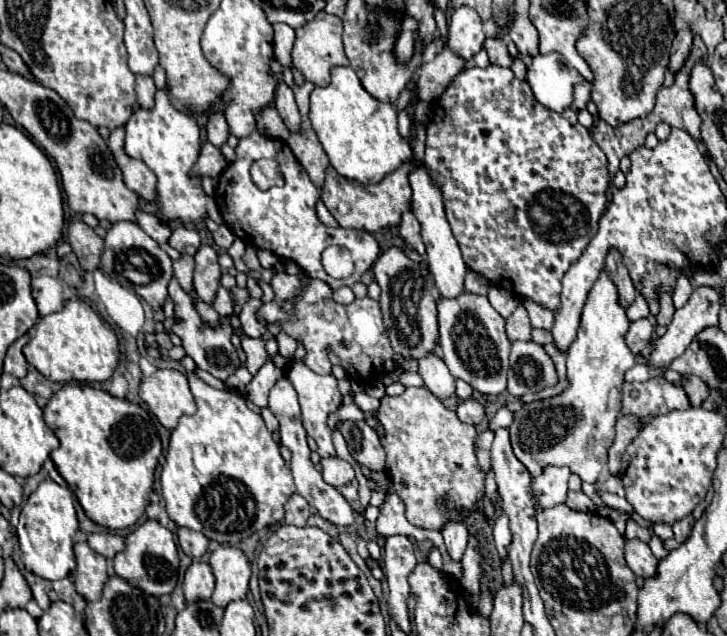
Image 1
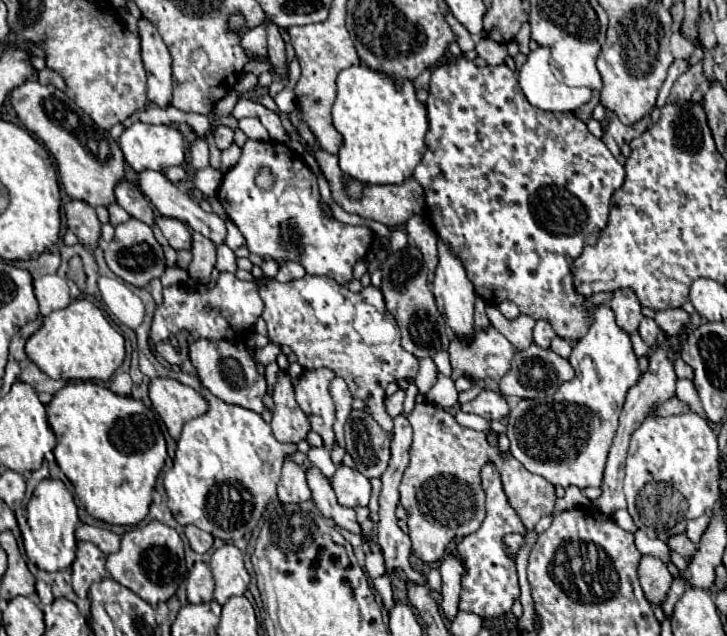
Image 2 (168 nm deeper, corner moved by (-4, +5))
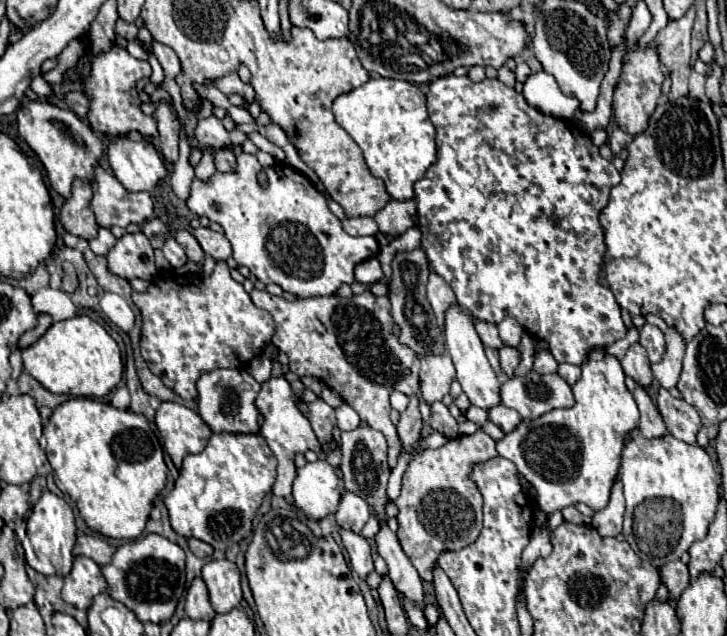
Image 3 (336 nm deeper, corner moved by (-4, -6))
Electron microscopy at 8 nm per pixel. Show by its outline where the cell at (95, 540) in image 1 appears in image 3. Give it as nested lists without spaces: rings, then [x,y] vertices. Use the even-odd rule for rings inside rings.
[[[80,534],[76,538],[76,546],[74,546],[74,556],[78,556],[78,554],[92,558],[98,566],[104,566],[104,564],[108,564],[112,560],[114,548],[106,540],[98,538],[98,536]]]

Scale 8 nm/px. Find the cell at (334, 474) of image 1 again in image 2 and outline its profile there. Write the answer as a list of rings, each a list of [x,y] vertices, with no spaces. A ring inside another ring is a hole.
[[[340,463],[330,483],[332,483],[332,489],[340,505],[344,507],[366,507],[368,505],[372,487],[370,487],[370,481],[356,469],[350,469],[344,463]]]

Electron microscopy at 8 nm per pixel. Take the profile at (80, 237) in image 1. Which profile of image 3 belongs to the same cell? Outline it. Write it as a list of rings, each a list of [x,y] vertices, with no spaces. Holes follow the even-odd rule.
[[[76,178],[72,182],[72,194],[60,210],[60,222],[64,218],[64,228],[70,234],[76,234],[84,240],[96,238],[96,234],[98,234],[98,224],[96,224],[94,212],[90,208],[92,194],[94,194],[92,182]]]

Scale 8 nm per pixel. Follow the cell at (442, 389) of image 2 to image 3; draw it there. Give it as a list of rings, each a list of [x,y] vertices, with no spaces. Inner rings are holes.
[[[434,402],[430,406],[430,426],[432,430],[448,436],[448,438],[456,438],[458,436],[458,424],[456,420],[450,416],[448,408],[442,402]]]

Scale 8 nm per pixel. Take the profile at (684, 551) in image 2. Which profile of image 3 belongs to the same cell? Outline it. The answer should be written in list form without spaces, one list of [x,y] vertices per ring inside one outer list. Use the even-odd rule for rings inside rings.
[[[676,560],[674,564],[666,564],[666,568],[660,570],[662,582],[668,588],[668,594],[672,600],[678,600],[680,594],[688,588],[690,584],[690,576],[688,576],[688,566],[682,564],[680,560]]]

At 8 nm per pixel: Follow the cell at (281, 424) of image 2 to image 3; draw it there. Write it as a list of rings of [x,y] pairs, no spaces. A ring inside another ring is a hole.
[[[272,376],[268,382],[264,382],[254,404],[256,404],[258,412],[264,416],[264,424],[260,426],[260,436],[266,440],[266,444],[270,446],[270,450],[274,452],[274,456],[278,460],[272,493],[278,497],[290,498],[292,482],[294,482],[294,468],[296,468],[294,456],[298,452],[306,452],[306,450],[322,450],[322,446],[310,426],[310,420],[300,412],[296,396],[284,376],[278,376],[278,378]]]

